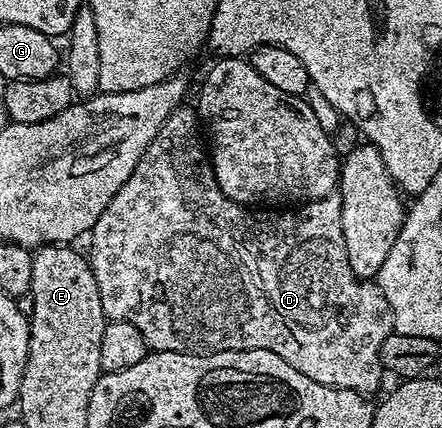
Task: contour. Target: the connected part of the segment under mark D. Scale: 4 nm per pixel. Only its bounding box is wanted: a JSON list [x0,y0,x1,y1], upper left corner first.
[90,105,394,396]

